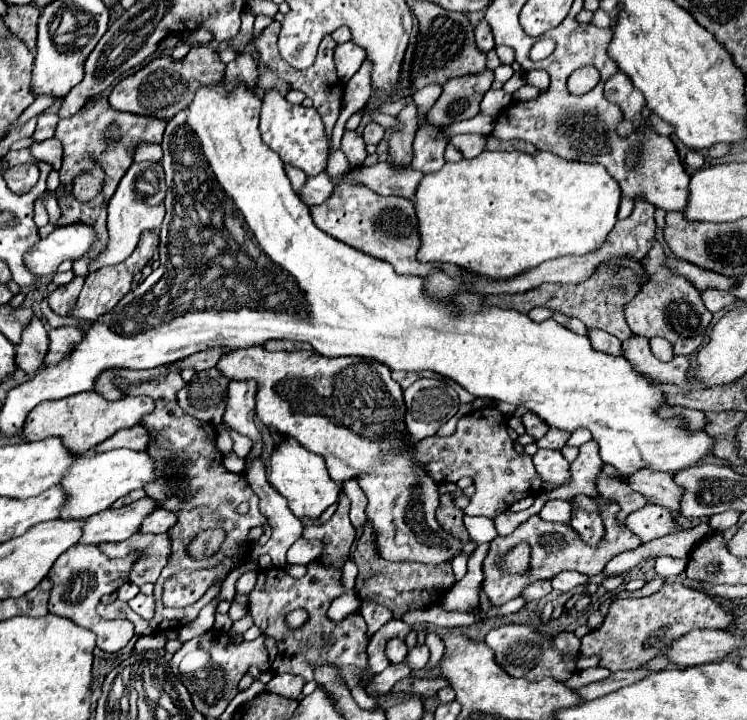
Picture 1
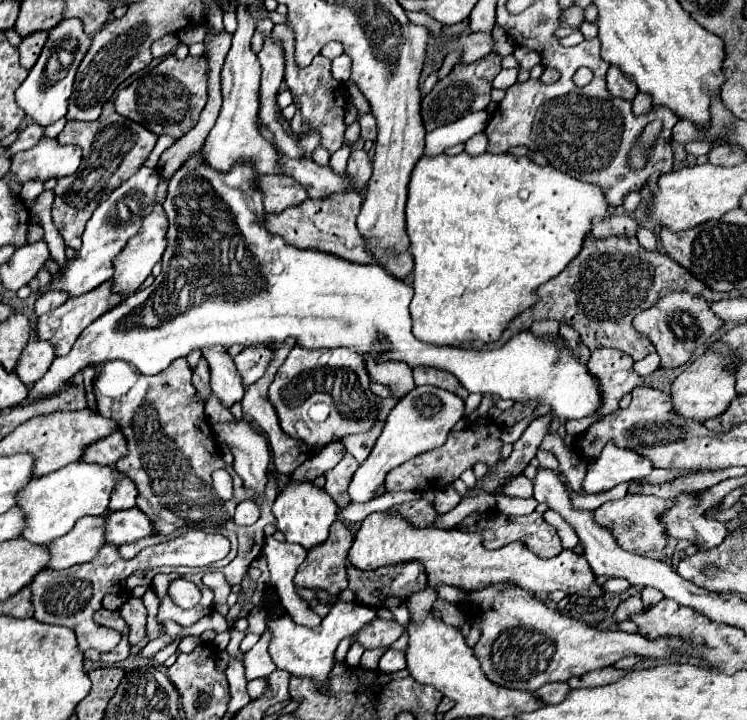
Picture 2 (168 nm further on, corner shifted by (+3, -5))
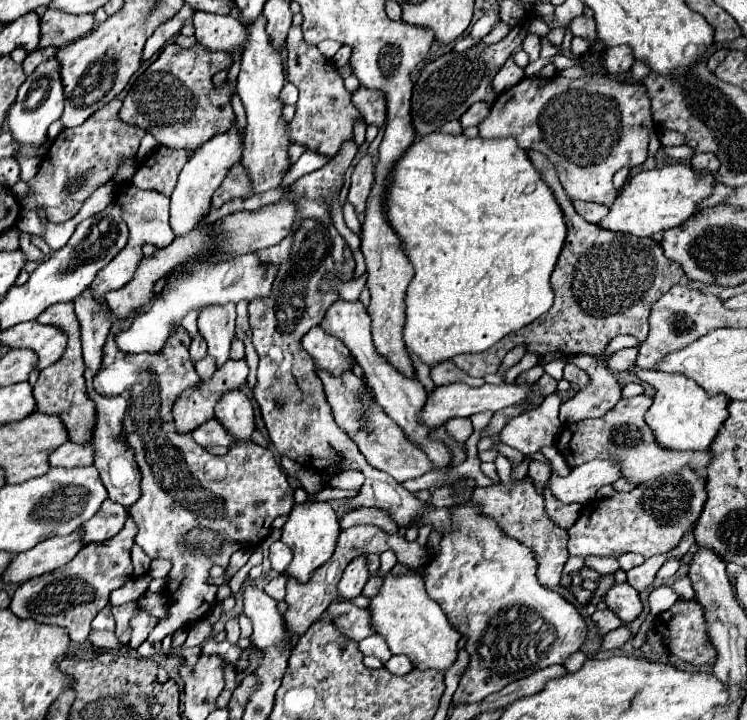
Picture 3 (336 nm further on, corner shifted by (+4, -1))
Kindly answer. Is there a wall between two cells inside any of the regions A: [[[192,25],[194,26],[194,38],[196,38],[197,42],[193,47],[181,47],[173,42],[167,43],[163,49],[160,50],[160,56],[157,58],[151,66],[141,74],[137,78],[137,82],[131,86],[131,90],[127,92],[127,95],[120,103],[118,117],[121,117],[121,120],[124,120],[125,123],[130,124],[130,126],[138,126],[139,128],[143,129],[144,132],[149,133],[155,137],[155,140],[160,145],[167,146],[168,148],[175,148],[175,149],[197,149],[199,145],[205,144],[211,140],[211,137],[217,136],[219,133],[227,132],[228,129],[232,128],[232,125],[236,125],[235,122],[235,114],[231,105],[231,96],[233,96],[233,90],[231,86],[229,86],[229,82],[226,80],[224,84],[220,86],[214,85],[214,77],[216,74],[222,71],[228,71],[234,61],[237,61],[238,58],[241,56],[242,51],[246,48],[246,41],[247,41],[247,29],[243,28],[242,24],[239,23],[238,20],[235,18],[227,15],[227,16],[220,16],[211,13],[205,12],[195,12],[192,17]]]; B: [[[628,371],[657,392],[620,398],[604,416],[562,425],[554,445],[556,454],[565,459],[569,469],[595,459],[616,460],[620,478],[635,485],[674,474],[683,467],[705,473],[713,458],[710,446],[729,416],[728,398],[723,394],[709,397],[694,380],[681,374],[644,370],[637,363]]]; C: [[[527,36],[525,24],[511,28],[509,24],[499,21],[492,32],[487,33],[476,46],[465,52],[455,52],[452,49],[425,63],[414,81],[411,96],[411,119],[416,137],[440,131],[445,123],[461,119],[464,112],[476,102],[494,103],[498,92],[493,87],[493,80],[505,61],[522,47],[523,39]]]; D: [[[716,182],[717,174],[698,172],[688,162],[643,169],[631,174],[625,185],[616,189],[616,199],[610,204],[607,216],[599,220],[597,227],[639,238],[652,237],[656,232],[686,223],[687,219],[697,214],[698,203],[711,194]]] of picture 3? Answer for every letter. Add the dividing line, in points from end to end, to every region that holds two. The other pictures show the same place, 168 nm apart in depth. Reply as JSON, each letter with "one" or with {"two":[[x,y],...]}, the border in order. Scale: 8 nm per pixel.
{"A":{"two":[[197,41],[206,49],[227,51],[234,60]]},"B":{"two":[[653,393],[652,404],[644,413],[643,419],[654,440],[667,450],[709,449]]},"C":{"two":[[512,28],[496,42],[485,43],[481,41]]},"D":"one"}

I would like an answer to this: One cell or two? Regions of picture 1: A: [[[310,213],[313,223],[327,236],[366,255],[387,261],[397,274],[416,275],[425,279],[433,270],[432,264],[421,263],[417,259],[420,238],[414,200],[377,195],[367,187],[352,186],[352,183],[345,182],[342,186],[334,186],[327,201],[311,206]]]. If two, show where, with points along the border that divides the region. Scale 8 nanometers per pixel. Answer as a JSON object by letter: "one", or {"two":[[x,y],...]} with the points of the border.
{"A":"one"}

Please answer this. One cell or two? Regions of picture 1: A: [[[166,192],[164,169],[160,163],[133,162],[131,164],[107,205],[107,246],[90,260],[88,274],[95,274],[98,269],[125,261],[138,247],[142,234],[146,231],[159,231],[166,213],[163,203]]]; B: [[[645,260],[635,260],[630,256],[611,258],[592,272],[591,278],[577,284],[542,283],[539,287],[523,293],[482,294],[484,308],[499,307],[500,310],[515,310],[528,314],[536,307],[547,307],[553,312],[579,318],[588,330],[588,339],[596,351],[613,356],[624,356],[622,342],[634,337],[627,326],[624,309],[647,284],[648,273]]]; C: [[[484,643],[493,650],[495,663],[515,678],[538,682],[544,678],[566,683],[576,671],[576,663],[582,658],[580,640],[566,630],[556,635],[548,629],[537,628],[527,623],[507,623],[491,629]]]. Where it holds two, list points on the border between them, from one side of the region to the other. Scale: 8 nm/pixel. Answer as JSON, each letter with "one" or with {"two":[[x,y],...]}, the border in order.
{"A":"one","B":{"two":[[588,330],[599,329],[606,331],[621,342]]},"C":{"two":[[555,635],[553,643],[561,650],[569,653],[579,650]]}}

